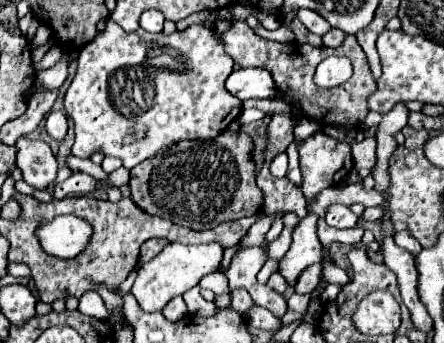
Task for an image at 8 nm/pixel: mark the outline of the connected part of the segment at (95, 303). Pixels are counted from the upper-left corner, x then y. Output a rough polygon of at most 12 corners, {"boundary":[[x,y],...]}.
{"boundary":[[95,291],[80,298],[78,310],[101,320],[110,316],[102,298]]}

